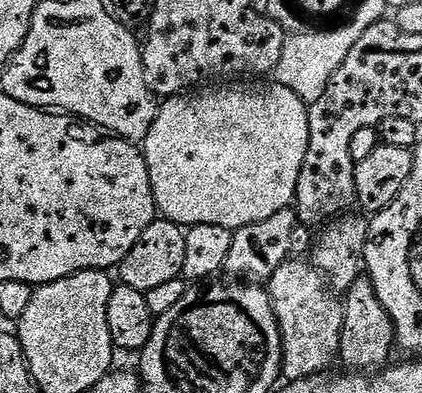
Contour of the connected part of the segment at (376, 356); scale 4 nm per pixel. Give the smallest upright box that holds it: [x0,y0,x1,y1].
[340,276,396,373]

